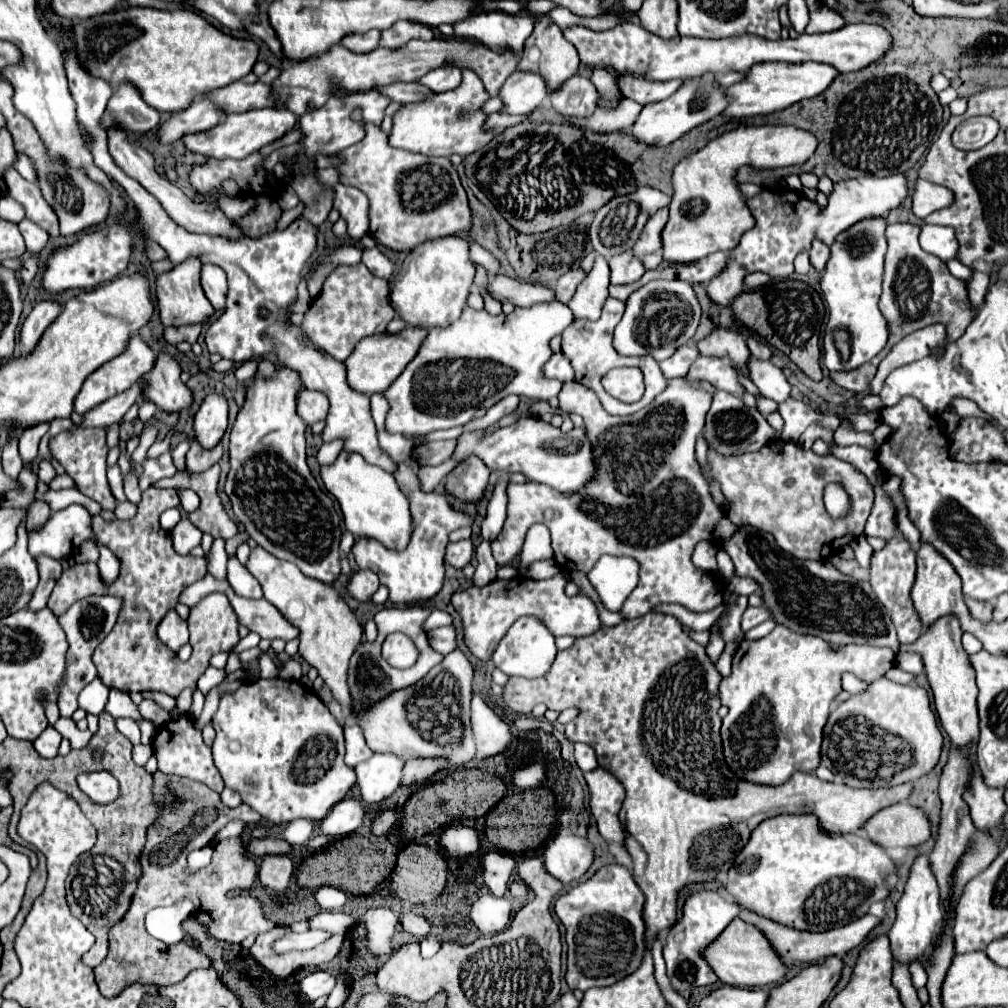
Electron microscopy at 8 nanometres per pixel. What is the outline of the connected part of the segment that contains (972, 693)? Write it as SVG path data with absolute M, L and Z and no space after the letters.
M940 618L936 624L932 624L914 644L901 644L900 651L918 652L924 660L926 676L934 692L936 712L940 716L942 728L950 736L950 742L954 748L968 748L972 742L980 738L978 730L978 708L976 708L976 696L978 686L974 680L974 668L970 666L968 654L962 648L962 630L956 618Z

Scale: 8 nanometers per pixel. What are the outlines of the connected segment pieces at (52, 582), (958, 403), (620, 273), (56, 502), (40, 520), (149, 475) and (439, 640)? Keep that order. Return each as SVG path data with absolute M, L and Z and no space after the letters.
M40 556L38 558L38 570L40 570L40 582L38 582L38 588L36 588L30 604L28 604L28 608L34 612L46 608L46 602L48 602L48 598L56 586L56 580L62 574L62 564L58 560L48 558L48 556Z
M954 398L954 410L960 414L960 416L966 416L966 414L974 414L974 416L982 416L986 420L990 420L974 402L970 402L970 398Z
M624 252L624 254L614 256L610 260L610 270L612 270L612 284L636 282L646 272L642 262L636 256L632 256L632 252Z
M50 490L50 492L46 492L46 494L36 492L36 498L38 498L38 500L46 500L52 510L60 510L60 508L64 508L64 506L70 506L72 502L78 502L78 504L82 504L82 506L88 506L86 510L90 510L92 514L100 514L100 510L102 510L102 508L98 506L98 502L94 502L92 498L86 498L80 490L58 490L58 492Z
M34 501L29 506L26 521L26 529L28 532L39 530L44 522L49 518L50 508L47 503L42 501Z
M170 452L158 456L158 460L144 460L144 474L140 478L140 488L146 490L152 482L166 476L174 476L174 474L176 474L176 466L172 464Z
M442 626L442 628L430 630L428 640L430 640L430 646L434 650L438 650L440 654L448 654L450 650L456 648L456 632L452 626Z

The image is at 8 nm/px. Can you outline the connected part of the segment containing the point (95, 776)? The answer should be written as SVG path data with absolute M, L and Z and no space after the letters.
M92 772L92 774L80 774L78 776L78 786L82 790L112 790L108 796L94 796L96 802L110 802L118 796L118 780L110 772Z

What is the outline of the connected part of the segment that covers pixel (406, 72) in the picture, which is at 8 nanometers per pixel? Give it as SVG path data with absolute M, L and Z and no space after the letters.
M434 38L430 42L426 40L410 40L406 46L398 50L388 48L376 48L368 54L354 54L346 50L342 44L336 44L330 52L310 58L304 62L298 62L296 66L286 64L280 72L280 76L270 84L272 94L278 102L282 102L284 108L294 112L296 116L302 116L314 108L320 108L326 104L326 100L332 96L332 90L338 88L346 92L358 92L386 86L394 82L416 82L426 72L444 66L444 64L456 64L458 68L472 68L484 82L484 88L490 96L498 96L500 86L504 80L516 70L518 58L510 52L496 54L488 46L480 42L464 42L464 40L442 40Z

